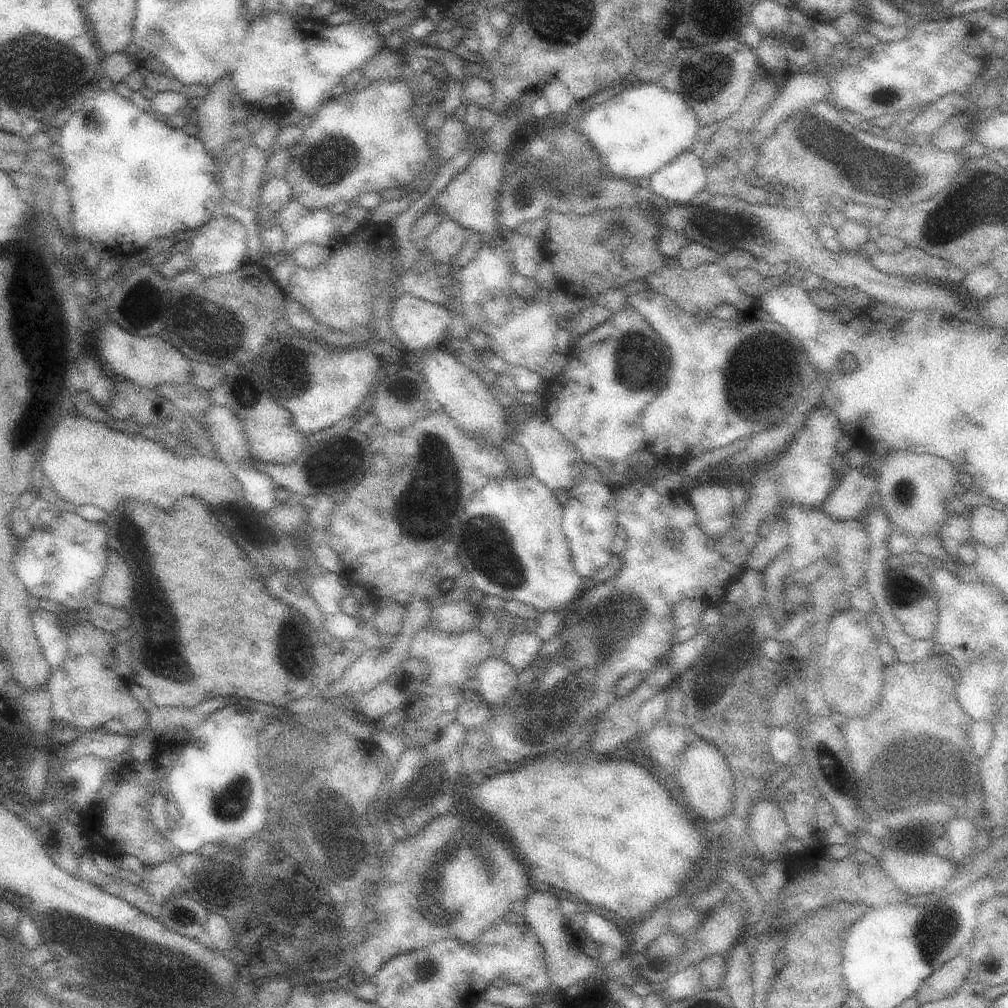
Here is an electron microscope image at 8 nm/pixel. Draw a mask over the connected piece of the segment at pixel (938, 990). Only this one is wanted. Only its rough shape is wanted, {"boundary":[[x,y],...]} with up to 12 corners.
{"boundary":[[959,954],[933,970],[915,1000],[931,1004],[953,996],[971,974]]}

